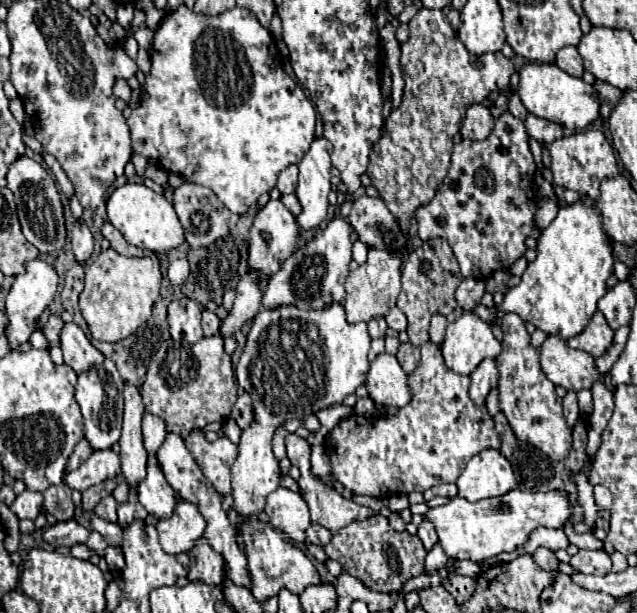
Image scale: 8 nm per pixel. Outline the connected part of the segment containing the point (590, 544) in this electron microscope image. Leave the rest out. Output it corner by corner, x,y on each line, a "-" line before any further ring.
570,522
564,526
564,532
566,532
570,544
576,544
578,548
586,548
586,550
602,550
602,548
604,548
604,542
598,540
592,532
576,534
576,532
572,530
572,524
570,524

